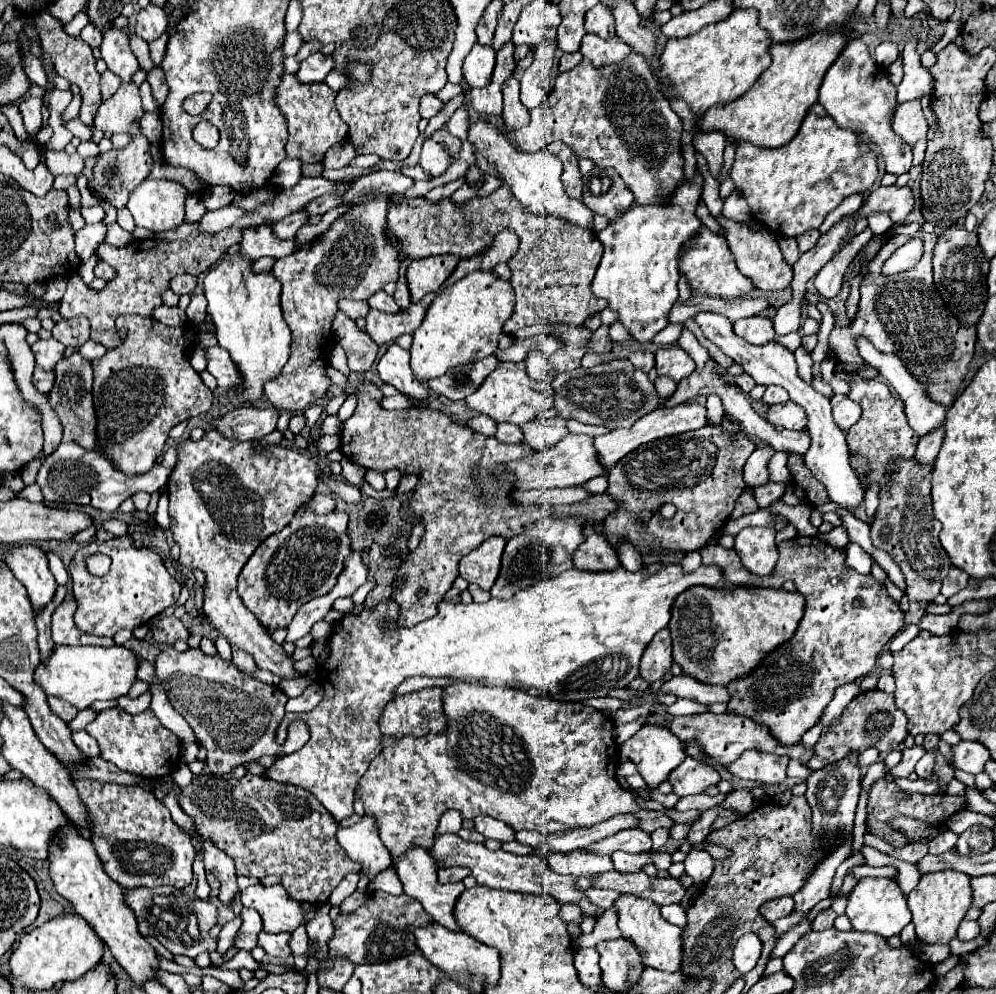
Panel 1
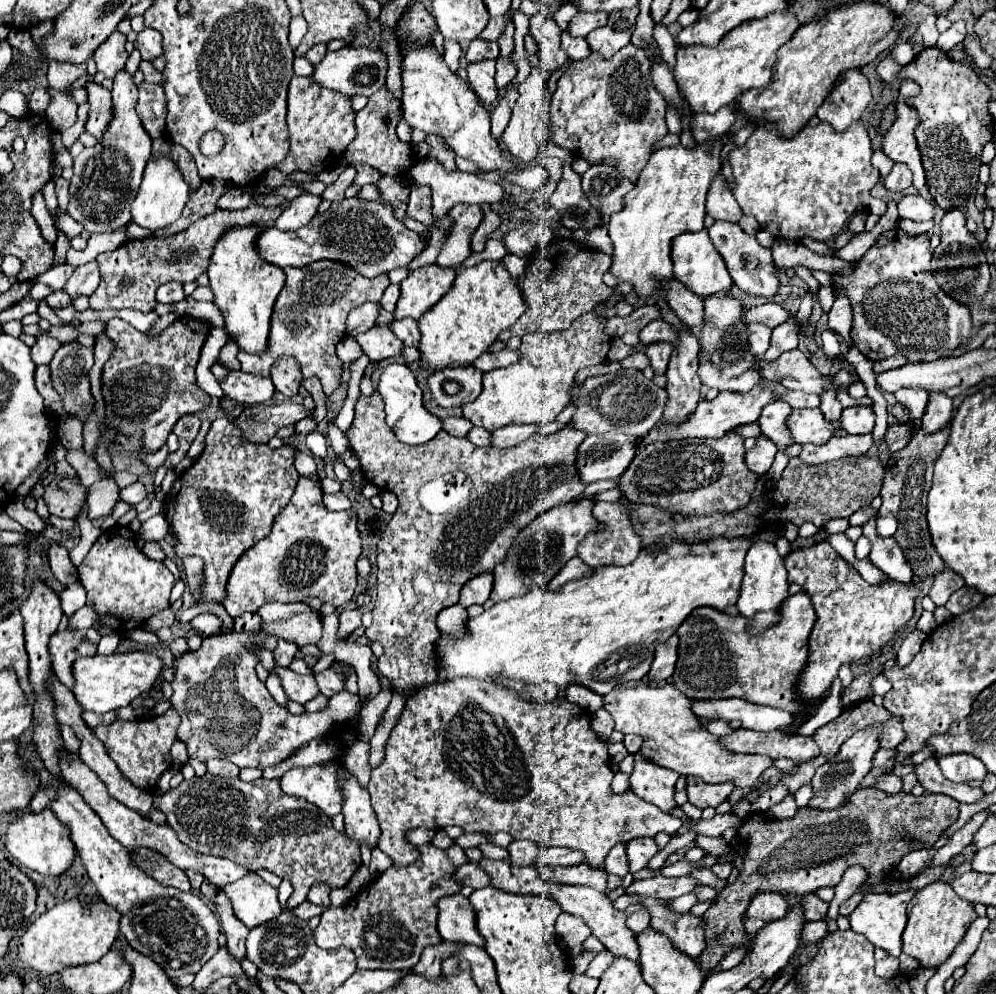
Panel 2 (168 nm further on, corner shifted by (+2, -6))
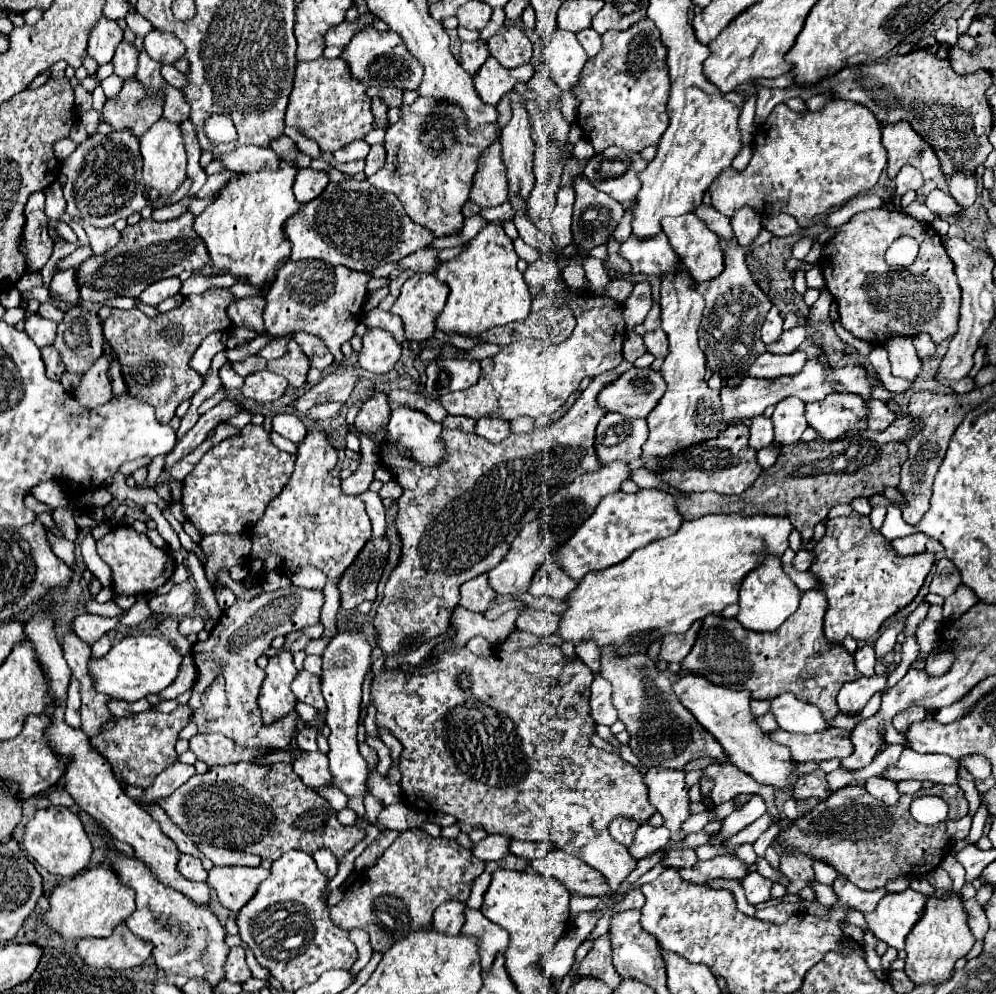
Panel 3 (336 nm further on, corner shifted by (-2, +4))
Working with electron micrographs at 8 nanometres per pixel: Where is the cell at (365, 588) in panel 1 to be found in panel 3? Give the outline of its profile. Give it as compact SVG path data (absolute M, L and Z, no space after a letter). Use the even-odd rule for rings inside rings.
M300 568L298 572L290 572L290 580L294 586L300 586L300 588L308 588L308 590L322 590L324 584L326 584L326 576L316 570L316 568Z

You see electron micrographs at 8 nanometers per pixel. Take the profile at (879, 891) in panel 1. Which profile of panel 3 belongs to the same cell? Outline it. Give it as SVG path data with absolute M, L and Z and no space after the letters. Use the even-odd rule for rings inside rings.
M906 888L904 892L886 894L878 902L876 910L864 914L864 918L878 940L896 950L902 950L908 932L924 912L924 902L924 894Z

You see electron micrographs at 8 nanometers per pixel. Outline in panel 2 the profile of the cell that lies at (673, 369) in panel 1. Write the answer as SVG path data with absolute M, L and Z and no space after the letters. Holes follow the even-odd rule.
M656 342L656 344L648 344L646 346L646 356L650 358L650 366L654 370L654 374L664 374L670 354L672 354L672 344L670 342Z

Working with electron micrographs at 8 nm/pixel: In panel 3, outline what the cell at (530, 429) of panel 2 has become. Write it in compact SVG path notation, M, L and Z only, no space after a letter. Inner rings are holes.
M480 418L476 424L476 434L490 442L500 442L510 434L510 422L502 418Z

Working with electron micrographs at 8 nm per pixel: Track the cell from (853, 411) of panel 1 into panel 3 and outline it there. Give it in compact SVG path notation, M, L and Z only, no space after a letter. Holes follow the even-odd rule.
M872 398L872 402L866 402L866 406L868 406L868 428L872 430L884 430L896 418L894 412L882 400Z

